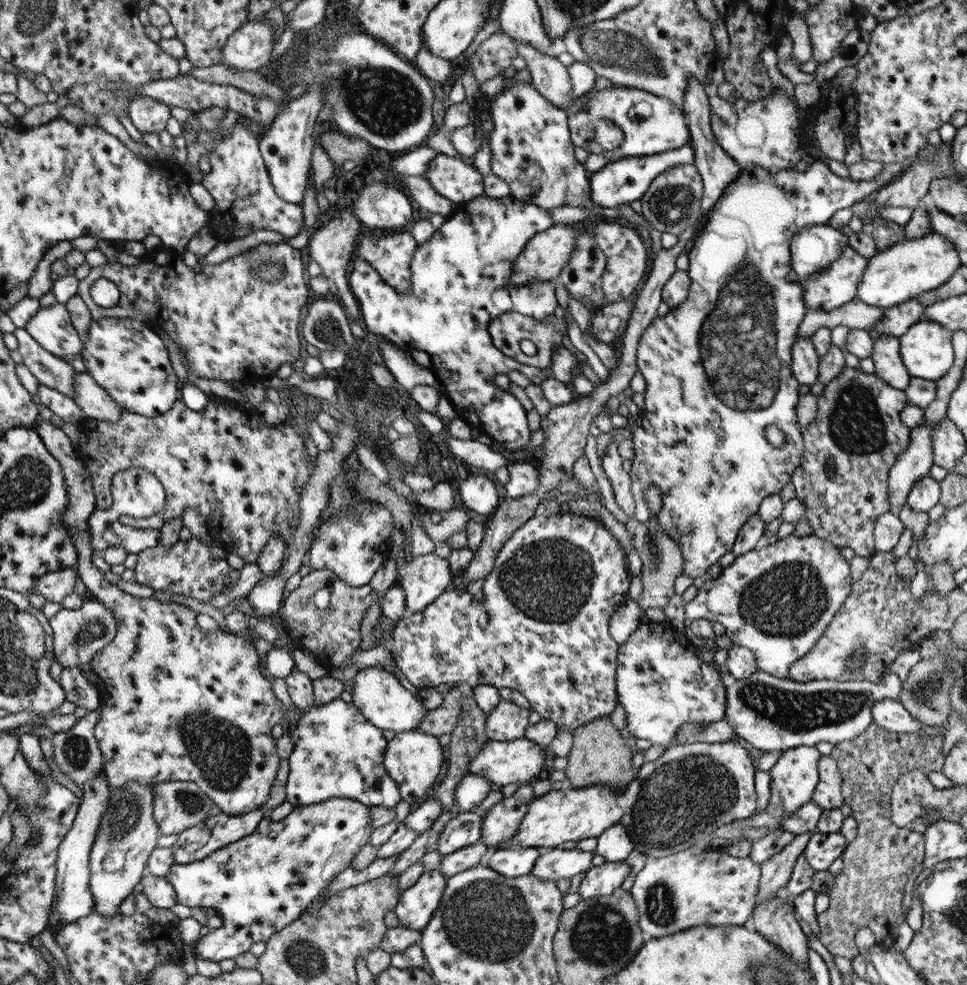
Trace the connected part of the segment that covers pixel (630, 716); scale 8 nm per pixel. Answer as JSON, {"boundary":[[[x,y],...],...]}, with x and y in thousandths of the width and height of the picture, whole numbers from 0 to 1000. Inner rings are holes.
{"boundary":[[[664,630],[662,636],[649,647],[647,653],[640,655],[640,661],[638,666],[638,681],[637,681],[637,703],[638,711],[643,716],[643,719],[647,722],[647,733],[649,736],[646,738],[656,749],[662,749],[662,751],[670,751],[673,753],[674,757],[691,757],[699,756],[699,747],[701,747],[701,739],[709,733],[718,733],[720,737],[732,737],[736,733],[745,733],[751,729],[751,694],[747,692],[747,686],[745,681],[747,678],[738,671],[734,673],[728,672],[724,664],[724,657],[720,655],[719,650],[713,644],[711,641],[701,641],[695,637],[695,635],[690,631],[673,631],[673,630]]]}

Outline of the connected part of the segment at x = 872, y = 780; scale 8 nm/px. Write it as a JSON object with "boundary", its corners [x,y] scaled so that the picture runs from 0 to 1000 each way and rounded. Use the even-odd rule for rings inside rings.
{"boundary":[[[902,735],[881,749],[881,751],[863,755],[859,769],[865,772],[872,790],[871,808],[873,815],[881,821],[880,828],[887,836],[885,851],[874,861],[870,869],[873,880],[871,885],[863,888],[863,899],[857,906],[858,921],[854,926],[845,929],[848,941],[848,956],[860,968],[862,973],[873,972],[883,975],[888,971],[888,963],[884,958],[884,949],[888,942],[900,942],[906,951],[906,959],[910,961],[923,961],[928,954],[928,944],[933,937],[937,936],[934,915],[939,891],[945,885],[947,879],[951,879],[957,871],[957,853],[951,845],[940,840],[930,840],[921,831],[921,806],[923,798],[931,788],[943,783],[950,782],[956,787],[966,782],[973,783],[976,776],[975,765],[976,747],[953,747],[949,744],[926,744],[911,740]]]}

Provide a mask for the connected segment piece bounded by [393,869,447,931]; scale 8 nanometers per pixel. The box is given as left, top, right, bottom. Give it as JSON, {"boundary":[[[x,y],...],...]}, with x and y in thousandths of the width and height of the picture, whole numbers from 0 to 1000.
{"boundary":[[[454,882],[438,885],[424,903],[413,910],[413,916],[406,925],[413,940],[438,944],[455,919],[462,890],[455,887]]]}

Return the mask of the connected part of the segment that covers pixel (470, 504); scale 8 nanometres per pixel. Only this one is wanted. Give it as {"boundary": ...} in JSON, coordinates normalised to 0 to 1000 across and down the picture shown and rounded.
{"boundary":[[[486,483],[476,493],[474,499],[478,504],[478,510],[489,522],[505,526],[514,517],[515,497],[513,489],[503,483]]]}

